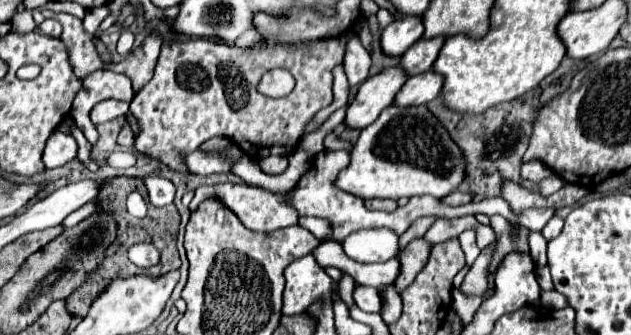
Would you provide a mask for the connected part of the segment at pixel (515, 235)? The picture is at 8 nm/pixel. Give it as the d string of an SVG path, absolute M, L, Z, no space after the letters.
M500 215L490 217L490 225L496 231L498 241L496 241L496 249L492 253L492 263L488 267L488 277L496 271L496 267L504 259L504 255L508 255L512 251L528 251L528 235L530 233L530 230L525 227L512 227Z

